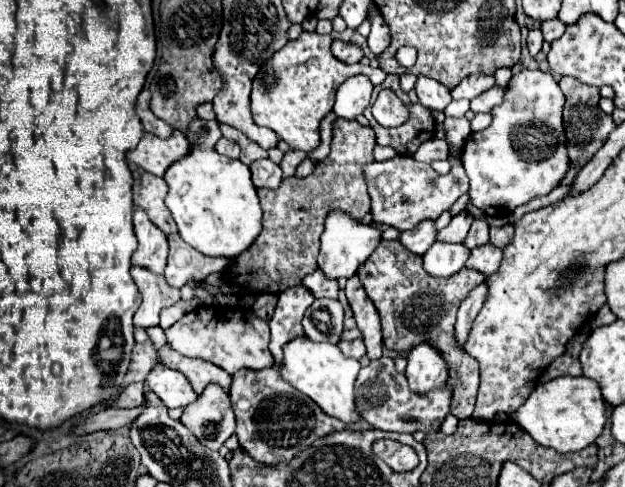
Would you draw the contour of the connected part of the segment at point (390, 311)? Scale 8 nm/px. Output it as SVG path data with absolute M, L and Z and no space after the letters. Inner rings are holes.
M383 240L369 260L361 264L357 276L367 296L379 310L385 348L409 352L413 346L429 344L439 350L447 362L449 384L453 388L451 414L457 418L469 418L473 414L479 388L479 364L459 348L455 338L455 318L459 304L477 284L483 282L485 276L469 268L463 268L449 278L429 276L423 268L423 256L413 254L399 240Z

